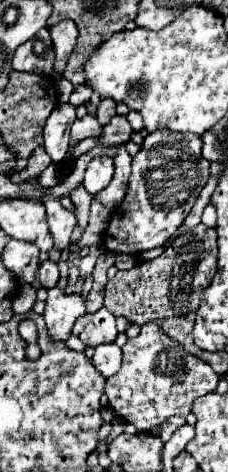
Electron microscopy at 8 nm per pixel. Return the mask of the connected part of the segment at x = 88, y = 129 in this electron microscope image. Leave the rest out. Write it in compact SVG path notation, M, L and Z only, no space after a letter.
M86 115L84 119L76 119L72 125L72 133L70 133L70 137L72 137L70 151L76 147L78 141L82 141L86 137L100 137L100 133L102 133L102 125L98 123L96 117Z

